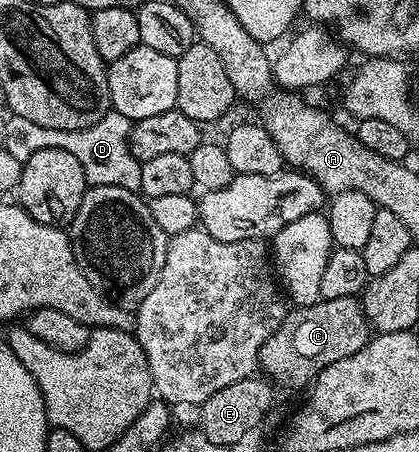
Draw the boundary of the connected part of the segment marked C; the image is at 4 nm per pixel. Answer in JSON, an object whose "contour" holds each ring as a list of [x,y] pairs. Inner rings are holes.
{"contour":[[[344,297],[330,301],[320,300],[316,301],[314,305],[293,307],[286,312],[281,326],[269,336],[267,343],[263,343],[257,356],[257,364],[260,372],[274,386],[280,387],[282,385],[285,389],[302,388],[301,390],[304,390],[319,371],[323,371],[339,359],[347,359],[351,355],[355,355],[355,351],[359,351],[368,343],[370,336],[371,326],[357,297]]]}

